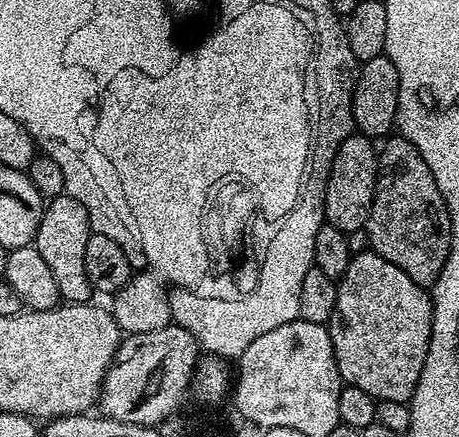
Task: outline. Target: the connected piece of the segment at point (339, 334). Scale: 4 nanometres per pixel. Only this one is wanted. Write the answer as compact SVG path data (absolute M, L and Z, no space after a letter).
M373 251L355 252L348 263L348 271L338 281L336 311L328 323L332 347L336 355L338 370L346 385L360 387L375 402L391 400L395 403L409 402L416 391L420 371L424 371L424 359L428 355L434 303L431 294L418 285L396 263L388 263Z

